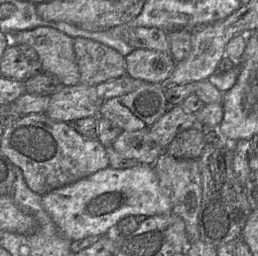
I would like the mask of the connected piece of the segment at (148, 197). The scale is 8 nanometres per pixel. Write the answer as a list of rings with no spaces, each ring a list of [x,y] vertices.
[[[140,163],[127,169],[109,166],[72,184],[54,189],[42,196],[42,205],[59,231],[69,240],[105,235],[127,216],[170,214],[170,199],[161,190],[150,164]]]

